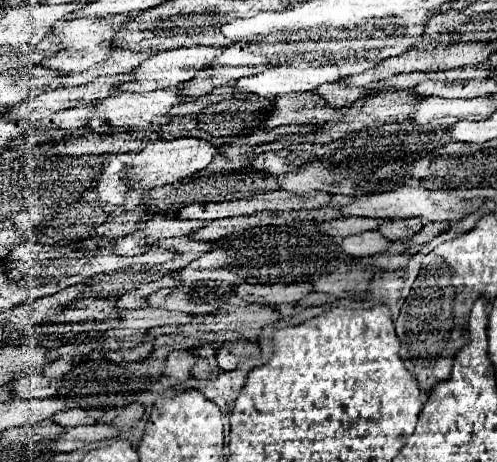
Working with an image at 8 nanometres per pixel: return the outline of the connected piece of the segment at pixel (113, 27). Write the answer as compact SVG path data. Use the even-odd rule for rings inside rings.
M107 16L107 18L79 18L79 20L69 20L61 22L53 28L51 36L59 38L59 52L53 56L41 60L39 66L57 70L57 72L81 72L91 68L93 64L101 62L109 52L111 52L111 40L113 32L119 30L121 22L127 20L129 16Z

